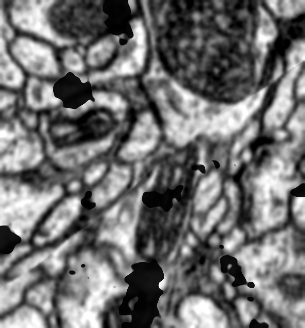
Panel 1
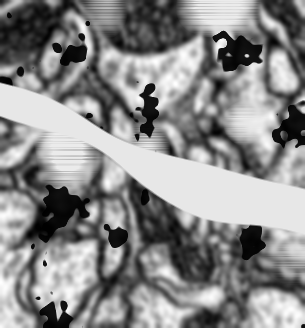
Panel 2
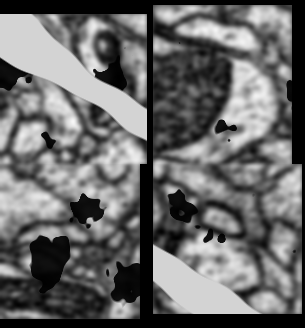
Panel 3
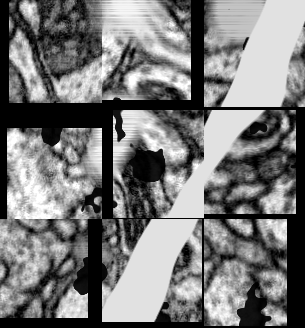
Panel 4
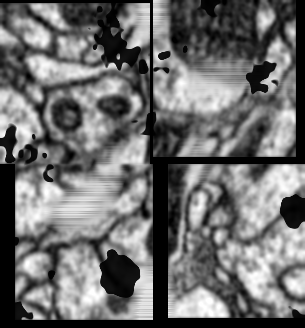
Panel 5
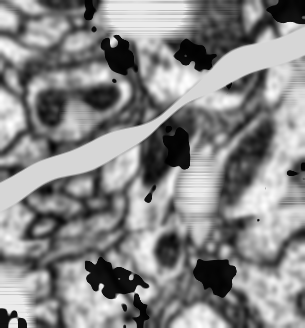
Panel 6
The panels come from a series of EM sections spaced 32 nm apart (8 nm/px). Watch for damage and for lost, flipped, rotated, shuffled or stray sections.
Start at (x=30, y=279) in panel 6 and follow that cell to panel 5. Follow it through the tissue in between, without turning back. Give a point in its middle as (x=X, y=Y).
(x=38, y=266)

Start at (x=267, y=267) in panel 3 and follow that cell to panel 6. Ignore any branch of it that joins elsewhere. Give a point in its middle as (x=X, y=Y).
(x=5, y=273)

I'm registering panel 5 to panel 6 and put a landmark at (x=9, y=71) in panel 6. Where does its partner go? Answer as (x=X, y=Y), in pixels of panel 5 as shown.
(x=31, y=80)

